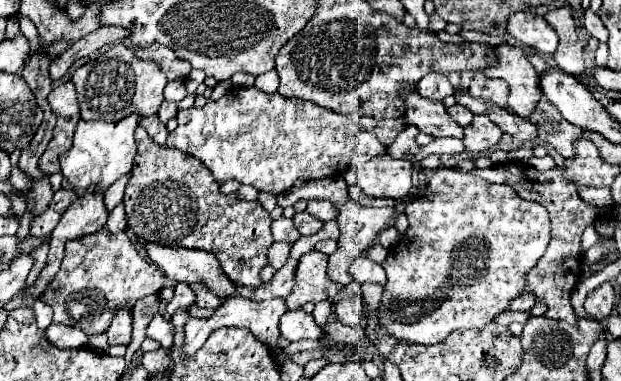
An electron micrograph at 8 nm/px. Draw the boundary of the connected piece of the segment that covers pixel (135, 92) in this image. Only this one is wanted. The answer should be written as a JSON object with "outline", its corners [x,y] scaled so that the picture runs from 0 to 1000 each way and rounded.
{"outline":[[[188,113],[169,139],[147,150],[118,192],[118,223],[124,234],[124,265],[130,281],[130,312],[163,312],[163,318],[192,318],[211,297],[224,307],[250,302],[259,281],[262,234],[269,202],[259,192],[256,171],[246,160],[221,155],[211,118]]]}

